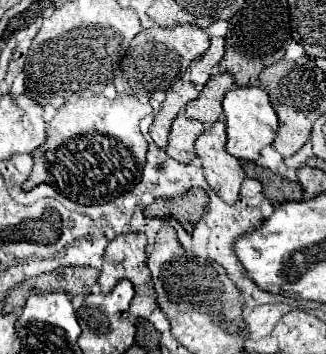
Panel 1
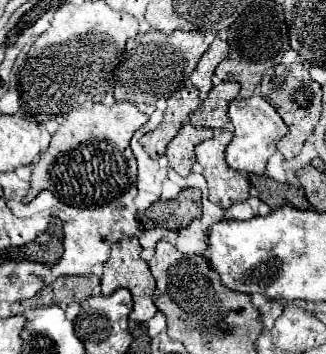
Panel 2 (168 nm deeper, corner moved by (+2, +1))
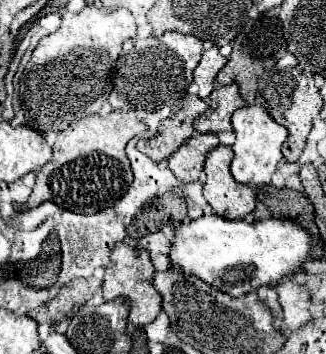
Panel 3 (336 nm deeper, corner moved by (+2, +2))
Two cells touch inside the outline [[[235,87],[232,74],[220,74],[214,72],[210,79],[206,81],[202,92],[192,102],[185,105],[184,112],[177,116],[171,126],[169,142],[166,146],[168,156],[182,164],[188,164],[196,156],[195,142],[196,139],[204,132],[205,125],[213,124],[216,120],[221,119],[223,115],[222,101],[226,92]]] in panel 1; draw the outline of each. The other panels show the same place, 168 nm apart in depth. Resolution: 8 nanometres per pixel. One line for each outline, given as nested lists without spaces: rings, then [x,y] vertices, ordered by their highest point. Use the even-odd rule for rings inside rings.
[[[214,72],[204,84],[200,95],[185,105],[183,114],[191,120],[203,122],[204,125],[213,124],[223,115],[221,104],[224,95],[234,87],[232,74]]]
[[[185,114],[175,118],[166,146],[168,156],[182,164],[188,164],[196,156],[196,139],[204,132],[205,125],[198,120],[191,120]]]

